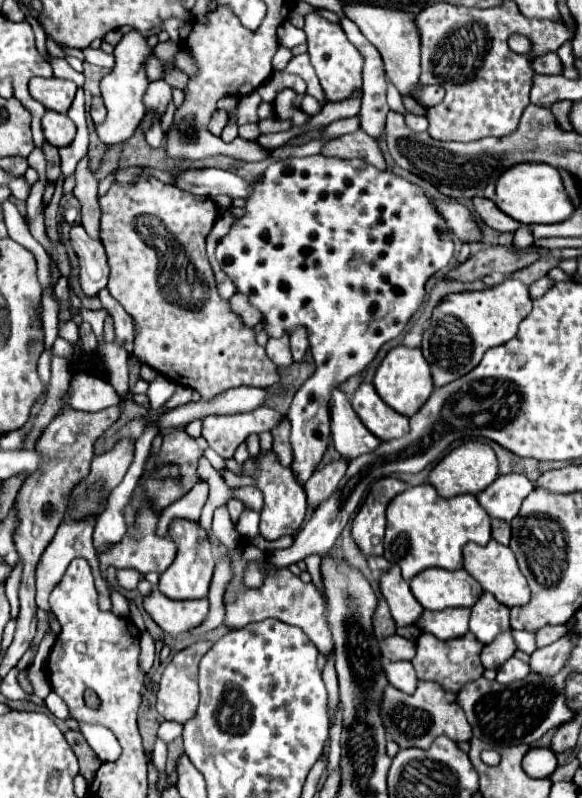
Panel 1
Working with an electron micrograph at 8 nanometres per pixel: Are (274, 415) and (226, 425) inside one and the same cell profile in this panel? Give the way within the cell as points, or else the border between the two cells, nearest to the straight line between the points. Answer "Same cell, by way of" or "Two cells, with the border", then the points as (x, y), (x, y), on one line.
Same cell, by way of (258, 419), (238, 429)

